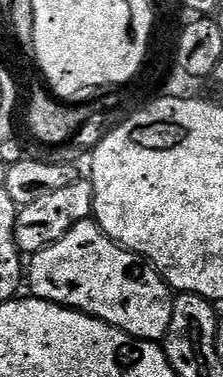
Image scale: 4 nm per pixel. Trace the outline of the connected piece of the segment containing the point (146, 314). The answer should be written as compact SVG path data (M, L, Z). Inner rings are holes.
M93 219L81 220L64 238L33 253L28 260L29 295L95 316L137 340L162 342L172 322L172 289L155 268L109 240Z

